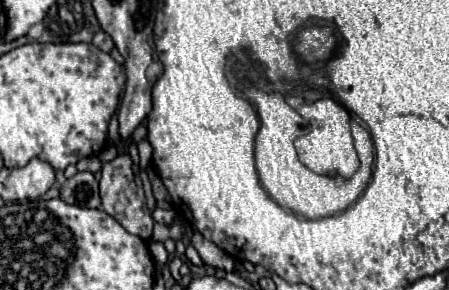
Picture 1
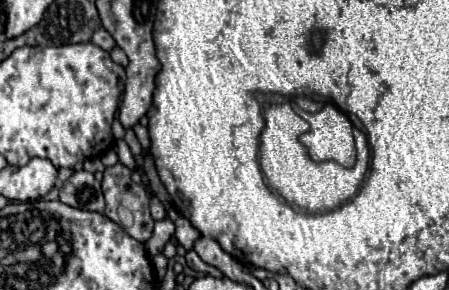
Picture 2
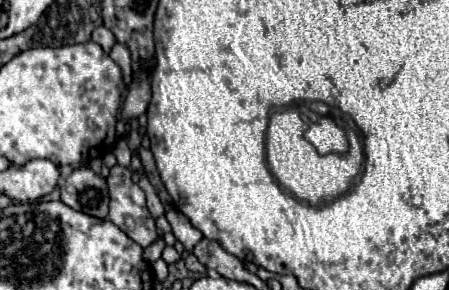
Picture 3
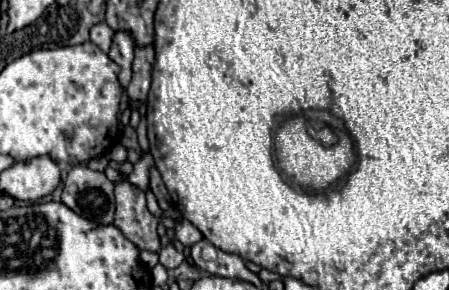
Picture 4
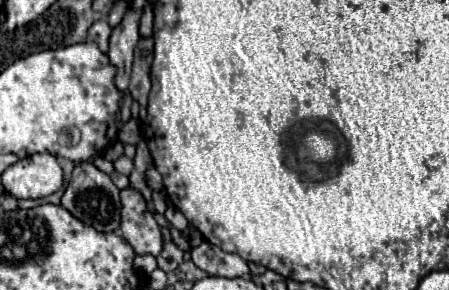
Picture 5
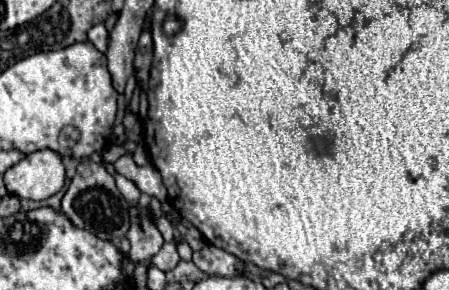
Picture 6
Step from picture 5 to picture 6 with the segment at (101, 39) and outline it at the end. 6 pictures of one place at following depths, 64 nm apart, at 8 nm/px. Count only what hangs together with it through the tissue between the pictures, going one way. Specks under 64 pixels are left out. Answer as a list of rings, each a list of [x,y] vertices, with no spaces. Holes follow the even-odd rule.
[[[96,24],[88,30],[88,40],[100,50],[100,52],[106,52],[106,46],[108,46],[108,32],[104,28],[104,24]]]

